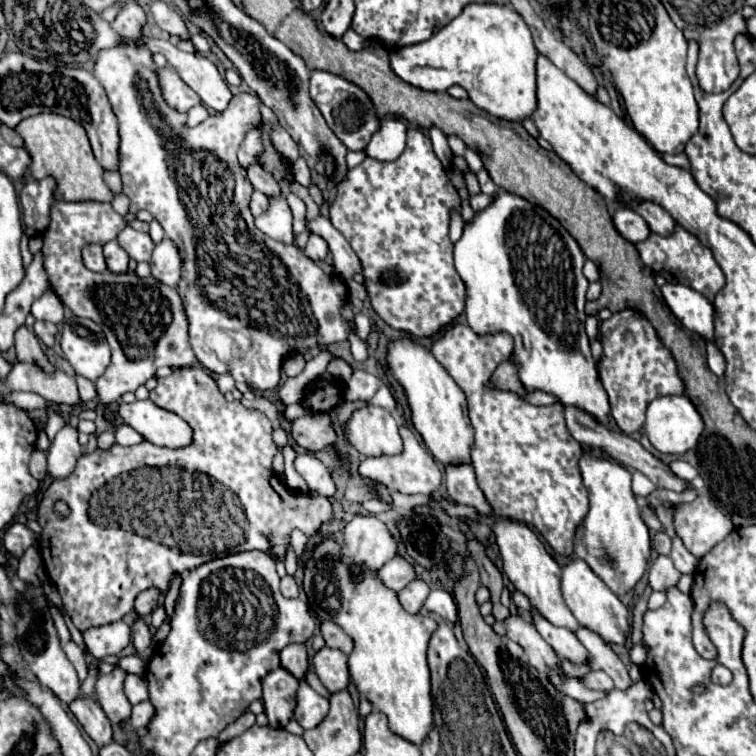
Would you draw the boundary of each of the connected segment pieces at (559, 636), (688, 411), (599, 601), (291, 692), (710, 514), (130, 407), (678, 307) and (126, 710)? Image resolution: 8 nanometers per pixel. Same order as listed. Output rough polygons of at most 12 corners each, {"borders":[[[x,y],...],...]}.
{"borders":[[[530,609],[536,631],[560,659],[588,663],[590,655],[576,635]],[[686,395],[648,405],[646,435],[660,453],[696,447],[704,421]],[[584,563],[564,569],[564,601],[580,625],[624,643],[628,609]],[[274,669],[262,679],[264,713],[286,727],[296,705],[298,681]],[[708,497],[676,505],[674,529],[702,559],[734,529]],[[150,399],[120,403],[124,425],[160,447],[184,447],[192,429]],[[680,283],[660,291],[684,327],[714,337],[714,307]],[[120,667],[100,673],[94,687],[98,705],[114,725],[132,709],[122,691]]]}

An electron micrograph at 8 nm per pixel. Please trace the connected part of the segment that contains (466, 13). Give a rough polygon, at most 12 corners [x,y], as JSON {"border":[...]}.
{"border":[[472,3],[394,49],[414,87],[460,85],[522,123],[538,107],[532,33],[510,5]]}

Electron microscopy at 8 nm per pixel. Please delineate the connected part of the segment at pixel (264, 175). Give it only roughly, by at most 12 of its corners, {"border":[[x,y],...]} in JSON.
{"border":[[248,167],[254,189],[274,199],[280,195],[278,181],[262,167]]}

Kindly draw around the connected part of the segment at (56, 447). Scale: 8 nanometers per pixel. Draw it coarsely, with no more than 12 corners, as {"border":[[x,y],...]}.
{"border":[[64,425],[48,449],[48,475],[66,479],[82,447]]}

